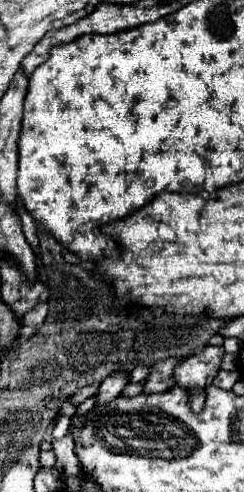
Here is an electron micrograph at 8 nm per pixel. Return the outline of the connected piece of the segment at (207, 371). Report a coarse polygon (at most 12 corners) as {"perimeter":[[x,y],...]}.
{"perimeter":[[207,346],[175,368],[175,384],[203,410],[205,386],[221,368],[223,348]]}

